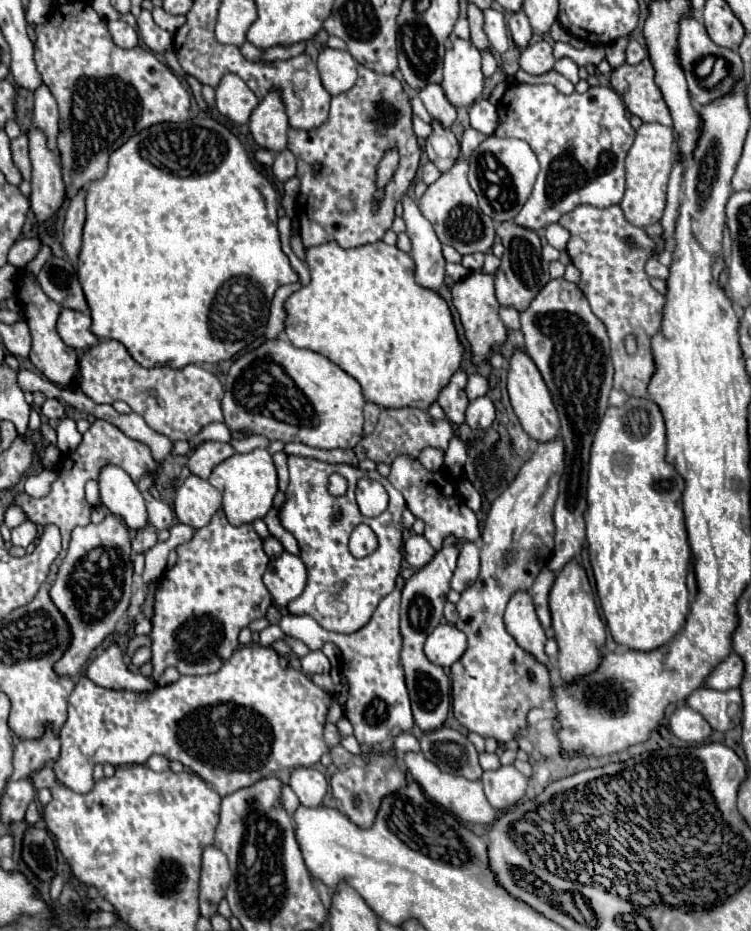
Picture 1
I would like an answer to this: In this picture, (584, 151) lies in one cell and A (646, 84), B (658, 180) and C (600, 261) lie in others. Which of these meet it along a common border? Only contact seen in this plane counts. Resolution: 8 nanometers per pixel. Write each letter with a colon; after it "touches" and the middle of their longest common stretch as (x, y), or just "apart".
A: touches (621, 98)
B: touches (625, 167)
C: touches (587, 204)

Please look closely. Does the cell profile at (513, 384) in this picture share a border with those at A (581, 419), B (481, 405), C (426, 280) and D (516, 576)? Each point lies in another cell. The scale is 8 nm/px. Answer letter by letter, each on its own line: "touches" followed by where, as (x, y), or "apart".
A: touches (546, 387)
B: apart
C: apart
D: touches (548, 440)

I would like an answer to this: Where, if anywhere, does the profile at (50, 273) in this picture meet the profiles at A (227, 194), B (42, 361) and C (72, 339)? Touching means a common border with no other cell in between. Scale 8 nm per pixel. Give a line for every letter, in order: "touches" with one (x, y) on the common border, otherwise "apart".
A: touches (82, 288)
B: touches (47, 295)
C: touches (75, 309)

